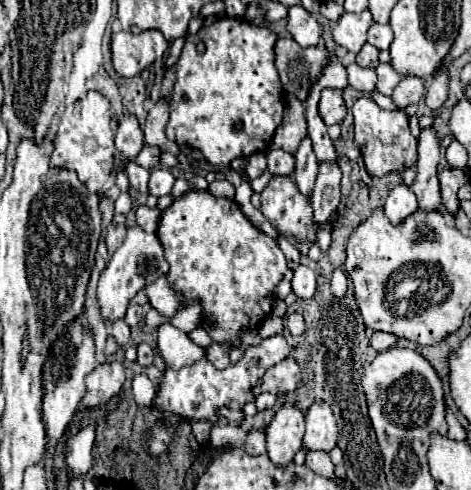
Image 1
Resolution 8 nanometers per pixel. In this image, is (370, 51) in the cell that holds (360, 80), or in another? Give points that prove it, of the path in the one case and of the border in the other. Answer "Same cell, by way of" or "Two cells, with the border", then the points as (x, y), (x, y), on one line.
Two cells, with the border (356, 63), (359, 66), (361, 66), (361, 68), (375, 69)

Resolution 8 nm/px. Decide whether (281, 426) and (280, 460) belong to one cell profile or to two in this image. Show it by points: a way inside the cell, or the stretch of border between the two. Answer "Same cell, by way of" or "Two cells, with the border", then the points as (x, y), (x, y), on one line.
Same cell, by way of (271, 443)

